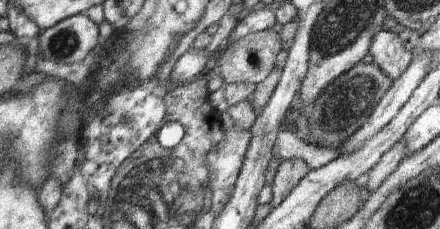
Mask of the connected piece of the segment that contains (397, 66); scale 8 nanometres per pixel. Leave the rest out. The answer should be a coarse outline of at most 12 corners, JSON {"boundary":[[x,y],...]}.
{"boundary":[[398,33],[372,38],[372,63],[393,81],[413,59]]}

